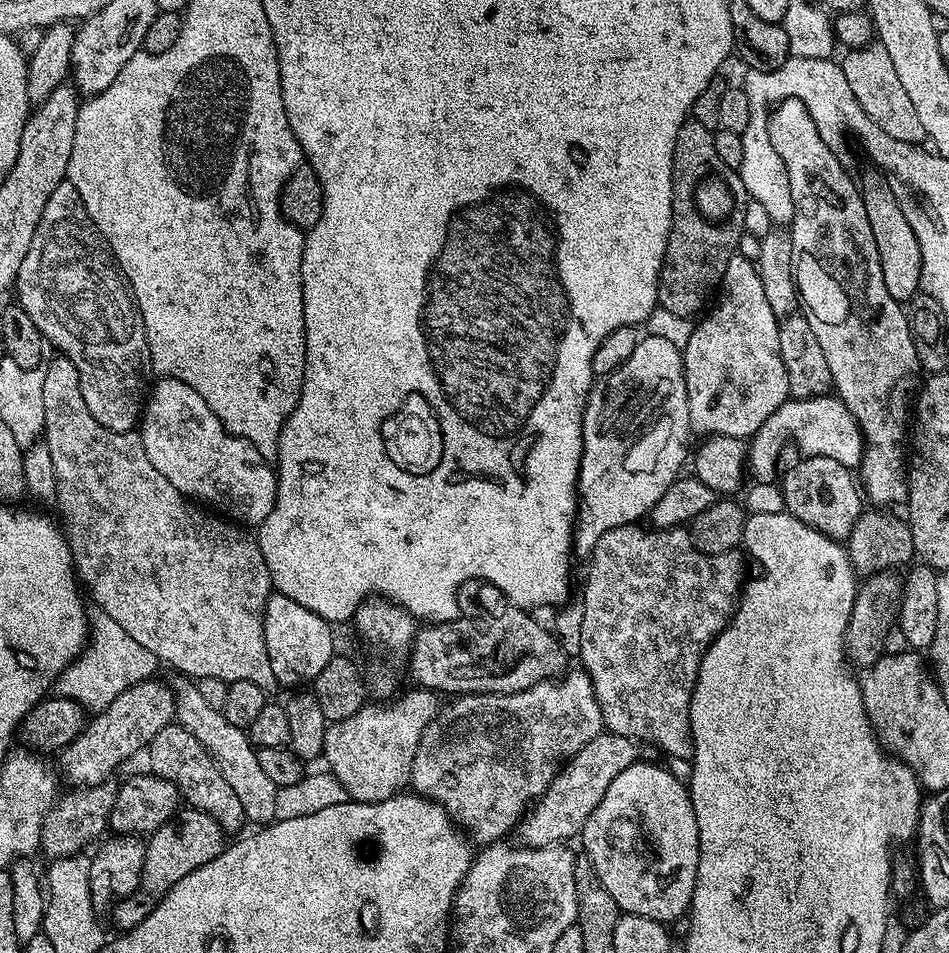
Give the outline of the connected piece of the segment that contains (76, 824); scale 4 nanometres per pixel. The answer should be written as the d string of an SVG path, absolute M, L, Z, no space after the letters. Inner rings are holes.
M109 778L100 784L76 786L68 790L72 792L66 793L65 796L63 793L57 799L52 809L44 816L44 826L40 831L42 852L45 852L48 858L83 853L84 847L91 840L99 841L109 831L118 791L117 781L114 781L115 779Z

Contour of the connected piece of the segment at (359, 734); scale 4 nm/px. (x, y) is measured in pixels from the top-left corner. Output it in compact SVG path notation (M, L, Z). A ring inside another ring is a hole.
M419 686L413 687L413 689L414 689L413 692L406 693L405 696L401 698L401 700L393 699L391 702L388 702L388 703L393 702L393 704L388 704L385 706L385 708L383 708L383 706L380 704L372 704L372 702L368 702L368 703L365 703L363 708L359 708L354 714L350 714L350 718L342 718L341 720L334 720L334 721L331 721L331 723L329 723L328 725L328 729L326 730L326 742L324 743L324 750L322 753L322 760L325 760L325 762L328 763L328 764L325 764L327 771L331 772L332 776L338 778L338 780L342 782L342 786L346 791L348 791L349 797L351 797L351 799L355 801L355 803L357 804L377 804L378 802L382 802L383 800L389 800L389 798L392 796L401 795L401 793L403 793L405 789L407 789L409 785L411 785L412 783L412 767L414 766L414 754L418 754L418 746L422 742L422 734L426 730L426 726L430 726L430 722L433 720L433 718L436 717L436 713L439 712L442 707L442 701L440 701L441 697L437 695L437 693Z

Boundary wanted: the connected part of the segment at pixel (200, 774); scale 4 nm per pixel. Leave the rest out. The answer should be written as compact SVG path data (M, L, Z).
M178 722L167 724L165 728L158 730L158 734L154 734L154 738L149 742L147 756L148 764L152 767L149 769L155 775L173 780L183 799L199 812L213 816L225 833L236 834L241 831L240 827L245 827L244 810L242 802L238 802L238 794L234 794L230 782L222 778L222 770L218 770L206 746L202 746L202 742L198 742L198 738L190 734L190 730L186 730Z

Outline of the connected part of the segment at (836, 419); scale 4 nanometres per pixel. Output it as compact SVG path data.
M836 394L823 396L801 396L789 398L762 422L762 426L751 436L746 448L746 468L751 479L758 483L770 483L777 479L776 467L780 464L780 455L784 452L788 440L800 451L801 457L821 456L834 458L842 466L856 470L864 457L864 435L843 401Z

